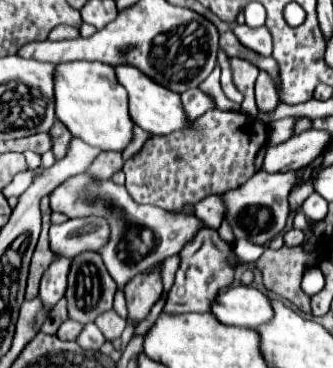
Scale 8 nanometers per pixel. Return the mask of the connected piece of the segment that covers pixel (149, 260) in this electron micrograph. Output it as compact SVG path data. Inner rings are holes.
M84 173L56 187L50 193L50 207L52 211L64 213L72 219L90 215L100 215L108 219L112 235L108 245L102 247L98 253L102 255L108 273L120 289L132 279L132 275L138 275L140 271L150 269L158 261L176 255L182 245L190 241L198 229L202 229L202 223L194 215L170 215L168 211L154 205L138 205L132 201L126 187L112 181L94 181Z

